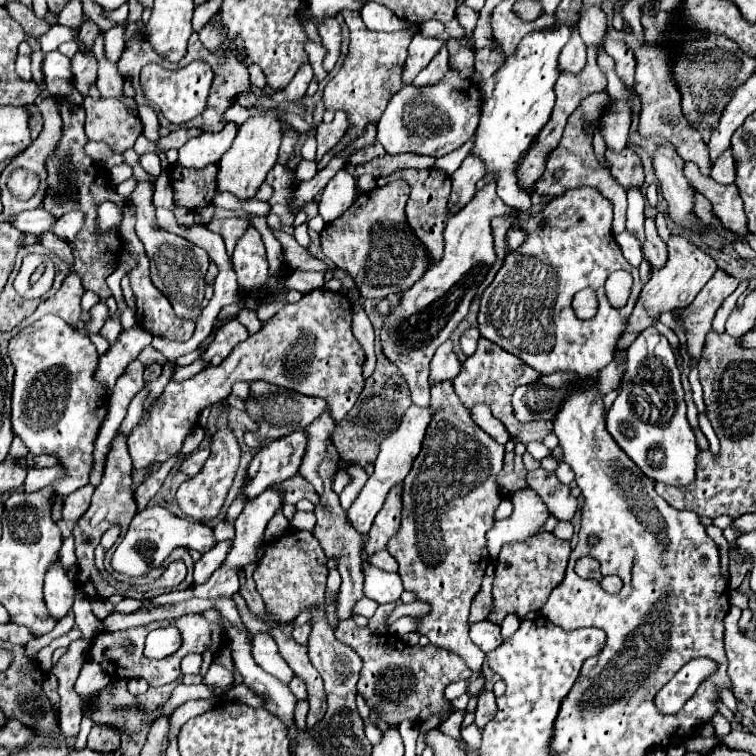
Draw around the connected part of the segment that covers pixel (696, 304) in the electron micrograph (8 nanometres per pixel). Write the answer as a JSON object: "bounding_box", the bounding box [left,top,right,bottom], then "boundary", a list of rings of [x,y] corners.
{"bounding_box":[679,271,739,359],"boundary":[[[717,271],[713,279],[699,291],[693,303],[681,311],[679,319],[687,335],[687,355],[691,359],[701,357],[705,335],[711,331],[711,321],[715,317],[715,311],[719,309],[723,299],[737,289],[737,285],[739,279],[723,271]]]}

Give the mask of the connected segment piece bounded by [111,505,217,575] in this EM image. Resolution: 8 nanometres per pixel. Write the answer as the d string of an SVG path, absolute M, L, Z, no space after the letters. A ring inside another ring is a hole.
M159 505L147 507L147 509L141 509L131 521L131 527L125 533L123 541L119 543L111 565L115 571L125 573L125 575L145 575L149 569L161 567L161 563L169 557L169 553L179 545L195 549L199 553L207 553L211 547L217 545L213 537L213 527L205 523L191 523L187 519L175 517L173 513L169 513L167 509Z

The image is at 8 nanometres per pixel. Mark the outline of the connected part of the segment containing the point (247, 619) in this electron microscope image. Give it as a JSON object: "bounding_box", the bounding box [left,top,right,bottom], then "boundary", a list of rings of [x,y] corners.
{"bounding_box":[235,595,269,633],"boundary":[[[235,595],[235,603],[237,603],[237,609],[239,609],[241,621],[243,621],[243,625],[249,629],[249,633],[267,633],[267,631],[269,631],[267,623],[261,623],[261,619],[257,619],[257,617],[247,609],[243,597]]]}

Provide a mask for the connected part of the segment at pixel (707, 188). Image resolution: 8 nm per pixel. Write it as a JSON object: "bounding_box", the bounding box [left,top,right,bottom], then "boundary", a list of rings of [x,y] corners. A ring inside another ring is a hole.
{"bounding_box":[685,163,747,235],"boundary":[[[685,163],[685,175],[691,179],[693,187],[705,195],[719,221],[737,235],[747,235],[747,219],[743,213],[741,197],[737,195],[737,189],[733,185],[719,185],[713,181],[713,177],[703,177],[699,167],[695,163]]]}

